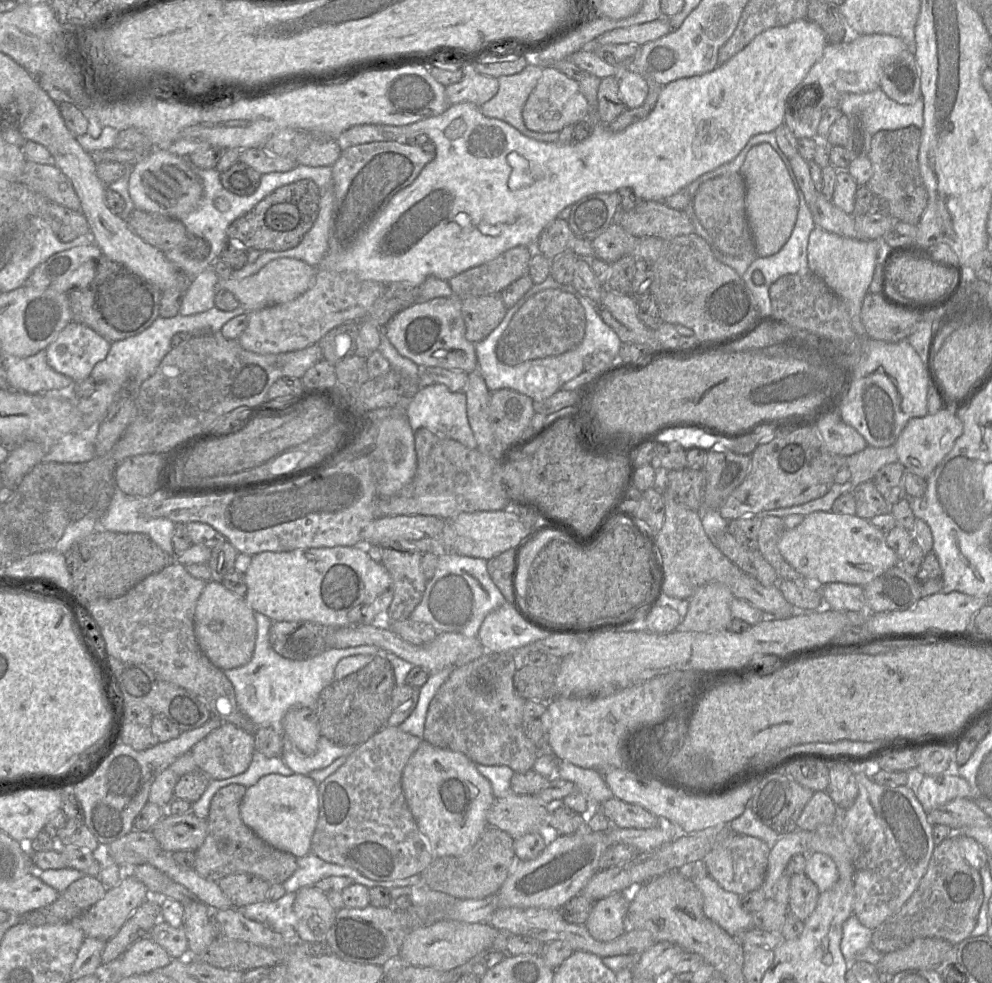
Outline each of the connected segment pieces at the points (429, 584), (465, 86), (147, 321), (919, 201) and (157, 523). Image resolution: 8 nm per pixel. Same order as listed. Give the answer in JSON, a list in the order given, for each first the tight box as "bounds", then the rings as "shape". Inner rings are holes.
[{"bounds":[409,552,507,637],"shape":[[[451,552],[438,555],[435,573],[427,580],[422,599],[409,618],[414,622],[431,625],[437,633],[453,632],[468,637],[478,636],[485,617],[507,602],[492,581],[486,564],[484,559]]]},{"bounds":[445,74,499,106],"shape":[[[476,74],[464,76],[459,82],[445,87],[448,105],[470,102],[477,106],[493,98],[499,89],[497,78]]]},{"bounds":[26,243,163,342],"shape":[[[94,243],[52,255],[33,270],[26,284],[37,290],[68,294],[73,320],[110,342],[135,336],[160,317],[163,292],[122,264],[104,256]]]},{"bounds":[867,126,928,225],"shape":[[[914,126],[880,130],[872,135],[868,153],[873,171],[867,183],[868,188],[874,195],[888,202],[892,217],[913,225],[919,223],[928,202],[927,190],[918,163],[920,139],[921,130]]]},{"bounds":[97,485,175,558],"shape":[[[115,485],[110,504],[97,521],[97,527],[114,532],[146,536],[163,552],[175,558],[172,544],[175,523],[165,518],[145,516],[143,508],[149,504],[151,502],[148,497],[128,495]]]}]

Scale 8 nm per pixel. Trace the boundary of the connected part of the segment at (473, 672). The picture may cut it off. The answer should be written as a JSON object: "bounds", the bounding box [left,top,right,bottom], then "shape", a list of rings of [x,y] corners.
{"bounds":[422,652,538,772],"shape":[[[487,652],[483,656],[455,669],[431,700],[424,725],[422,741],[467,756],[474,763],[486,766],[507,766],[514,772],[533,769],[538,748],[523,729],[523,710],[527,699],[521,697],[513,683],[518,668],[511,653]]]}

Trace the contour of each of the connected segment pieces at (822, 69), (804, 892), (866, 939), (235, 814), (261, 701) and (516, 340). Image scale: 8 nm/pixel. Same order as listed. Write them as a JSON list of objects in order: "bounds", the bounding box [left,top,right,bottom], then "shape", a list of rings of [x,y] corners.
[{"bounds":[799,34,907,108],"shape":[[[886,34],[851,35],[838,44],[827,44],[822,58],[817,61],[799,85],[818,86],[821,96],[821,108],[839,107],[841,97],[848,93],[867,93],[880,87],[880,79],[885,67],[901,52],[907,50],[905,43],[898,37]]]},{"bounds":[789,875,819,921],"shape":[[[790,875],[789,913],[801,921],[806,920],[814,911],[819,898],[817,886],[805,875]]]},{"bounds":[840,915,872,967],"shape":[[[854,915],[843,923],[840,950],[847,967],[856,961],[856,955],[860,951],[871,946],[872,931],[863,926]]]},{"bounds":[193,784,296,886],"shape":[[[230,784],[220,788],[213,796],[207,817],[207,836],[195,851],[193,869],[202,878],[214,882],[230,874],[250,873],[267,881],[270,886],[282,884],[296,871],[296,857],[267,844],[245,825],[240,816],[240,803],[245,792],[245,786]]]},{"bounds":[223,613,380,750],"shape":[[[253,613],[257,634],[255,648],[251,660],[238,668],[223,671],[232,683],[238,707],[252,721],[256,727],[271,727],[283,736],[283,750],[285,741],[289,739],[284,734],[283,717],[292,708],[314,708],[321,691],[334,680],[337,663],[344,657],[354,655],[377,655],[380,648],[375,645],[361,645],[350,648],[328,648],[313,658],[301,661],[290,660],[276,653],[270,645],[270,627],[272,621],[265,615]]]},{"bounds":[496,288,586,366],"shape":[[[547,288],[530,296],[513,315],[496,347],[499,361],[516,366],[528,360],[562,354],[574,349],[585,334],[586,316],[577,298],[559,288]]]}]

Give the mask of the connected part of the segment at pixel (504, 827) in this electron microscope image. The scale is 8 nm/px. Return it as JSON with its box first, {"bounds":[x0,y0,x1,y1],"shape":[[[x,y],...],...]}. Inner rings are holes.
{"bounds":[487,794,552,839],"shape":[[[509,794],[494,799],[487,823],[515,839],[528,833],[538,833],[547,823],[551,809],[552,805],[541,803],[536,795]]]}

